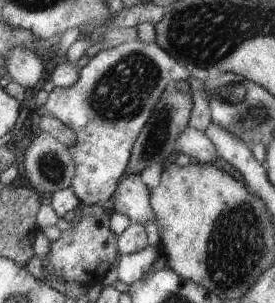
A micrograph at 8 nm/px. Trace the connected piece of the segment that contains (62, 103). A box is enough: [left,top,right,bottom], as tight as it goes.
[37,39,188,205]

